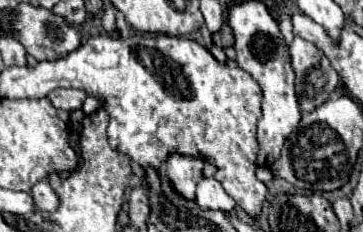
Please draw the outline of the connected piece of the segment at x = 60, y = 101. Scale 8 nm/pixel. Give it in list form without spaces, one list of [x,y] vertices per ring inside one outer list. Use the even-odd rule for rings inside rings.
[[[53,89],[47,99],[51,101],[53,107],[57,109],[65,109],[65,111],[75,111],[75,109],[81,109],[83,105],[83,99],[85,99],[85,91],[79,91],[79,89]]]

